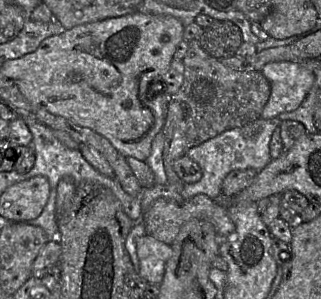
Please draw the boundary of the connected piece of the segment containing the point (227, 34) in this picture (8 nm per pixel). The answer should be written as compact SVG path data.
M214 20L209 27L203 29L198 42L206 53L221 60L236 56L243 37L241 30L234 23Z

